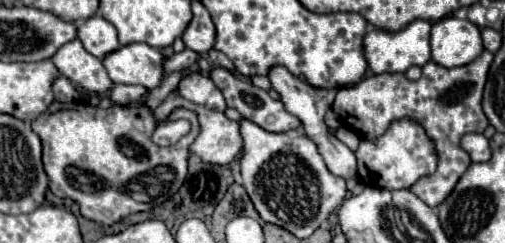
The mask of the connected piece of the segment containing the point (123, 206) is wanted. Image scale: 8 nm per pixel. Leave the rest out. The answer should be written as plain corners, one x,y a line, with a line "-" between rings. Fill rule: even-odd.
55,100
37,120
33,120
33,132
43,142
43,166
49,176
49,190
59,198
71,198
73,202
77,202
81,216
111,226
133,212
143,212
159,206
181,188
187,176
189,144
199,134
197,114
191,110
189,110
189,122
191,122
191,132
187,136
183,136
173,146
161,148
151,142
151,132
157,120
153,118
153,112
147,106
139,108
115,106
103,110
81,102
61,106
61,102

